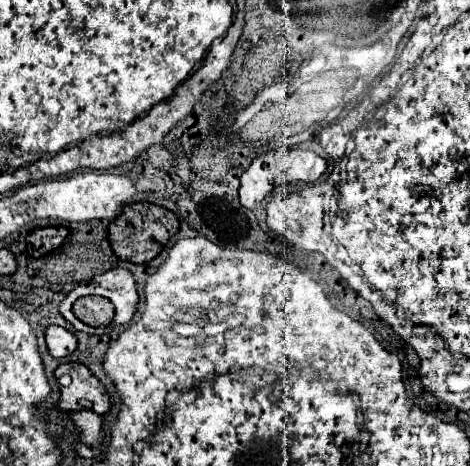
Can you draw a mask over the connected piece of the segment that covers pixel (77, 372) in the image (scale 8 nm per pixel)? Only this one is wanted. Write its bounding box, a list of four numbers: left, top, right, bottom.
[54,363,110,415]

